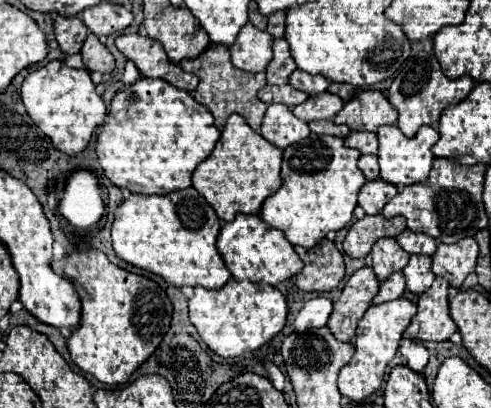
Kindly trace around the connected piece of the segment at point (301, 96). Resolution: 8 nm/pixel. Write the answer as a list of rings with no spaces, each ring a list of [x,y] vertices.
[[[266,85],[264,89],[260,89],[258,97],[270,105],[270,103],[284,103],[288,107],[296,107],[298,103],[308,99],[308,93],[294,89],[292,85]]]

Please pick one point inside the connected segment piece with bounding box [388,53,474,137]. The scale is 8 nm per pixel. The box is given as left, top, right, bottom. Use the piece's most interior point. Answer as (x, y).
(420, 92)

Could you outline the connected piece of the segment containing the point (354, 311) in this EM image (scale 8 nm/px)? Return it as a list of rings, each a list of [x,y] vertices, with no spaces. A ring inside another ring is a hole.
[[[372,267],[358,269],[340,293],[340,299],[334,303],[334,311],[328,319],[328,327],[340,341],[352,341],[356,335],[358,321],[362,313],[372,305],[374,295],[378,293],[378,279]]]

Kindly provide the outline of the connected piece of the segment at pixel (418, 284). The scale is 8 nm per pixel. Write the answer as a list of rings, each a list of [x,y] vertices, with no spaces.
[[[410,255],[410,261],[402,273],[406,277],[406,289],[412,293],[418,293],[418,295],[424,293],[436,277],[430,269],[430,257],[428,255]]]

